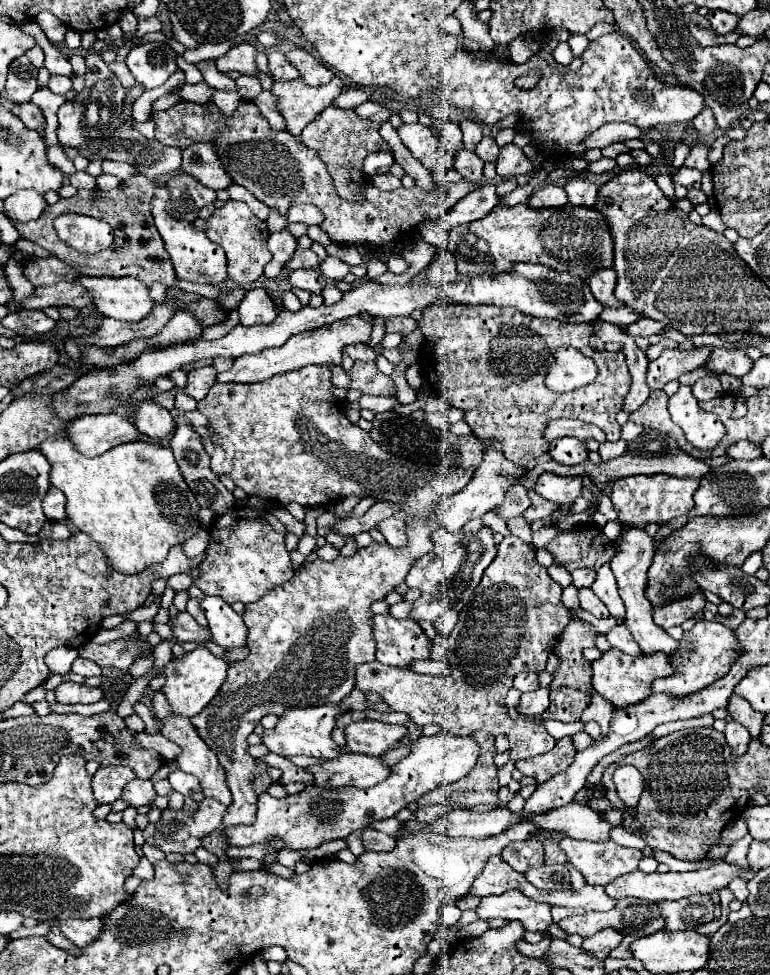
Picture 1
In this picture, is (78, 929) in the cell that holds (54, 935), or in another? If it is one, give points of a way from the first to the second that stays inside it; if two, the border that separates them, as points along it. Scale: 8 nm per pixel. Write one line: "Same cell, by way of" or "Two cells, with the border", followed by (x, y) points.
Two cells, with the border (58, 922), (58, 925), (60, 926), (60, 931), (63, 932), (63, 934), (71, 942), (73, 942), (75, 946), (78, 946), (81, 949)

